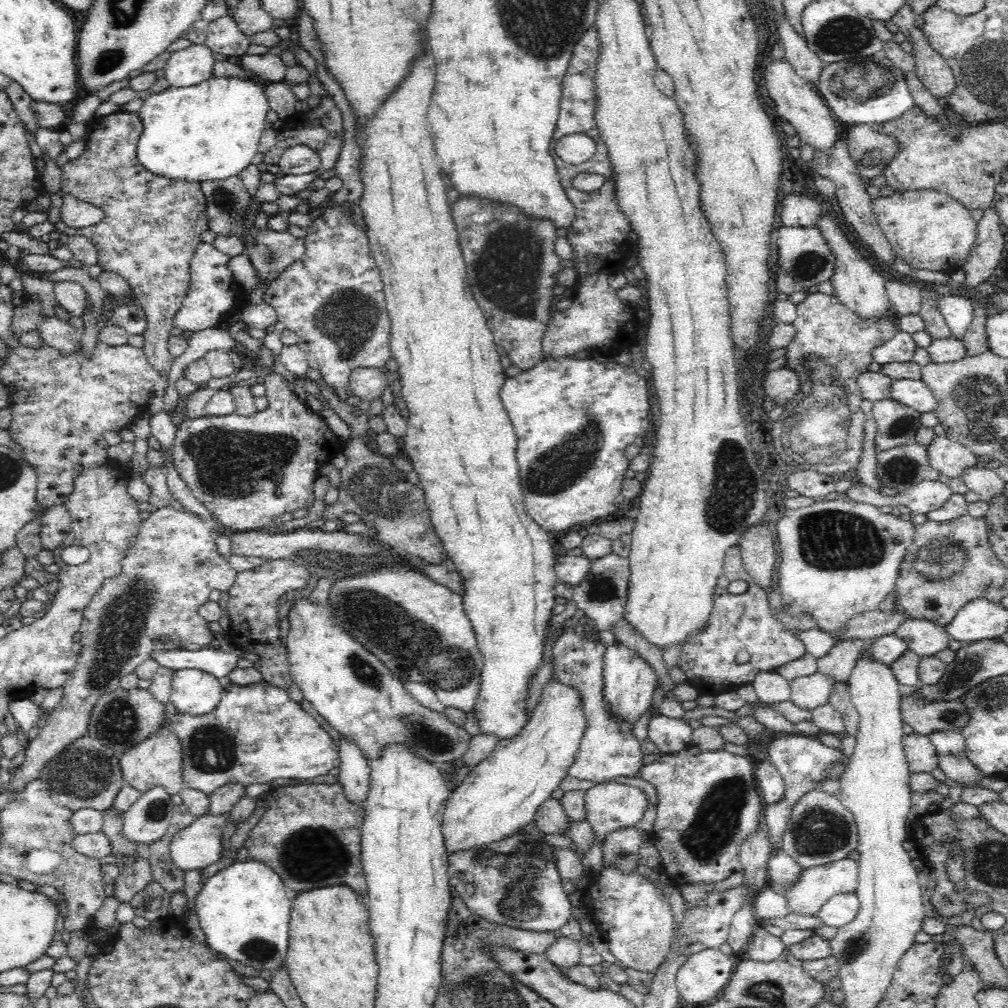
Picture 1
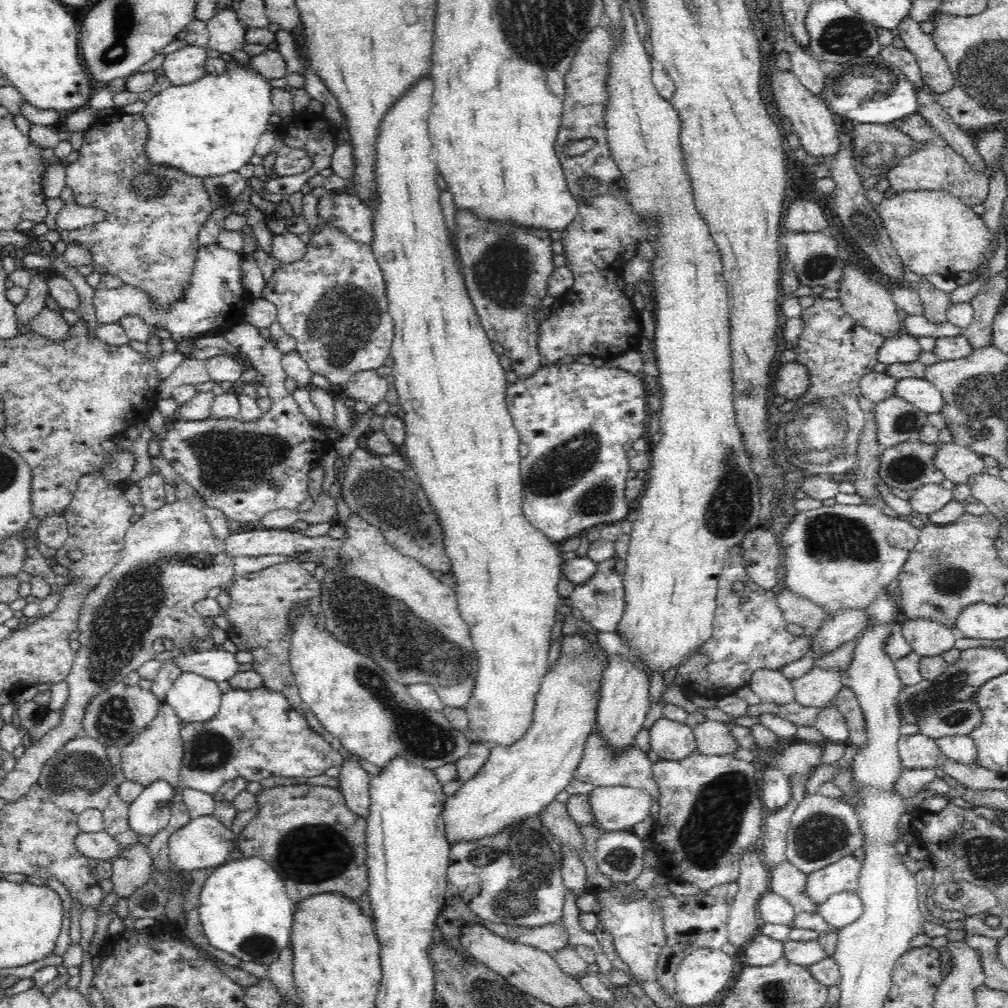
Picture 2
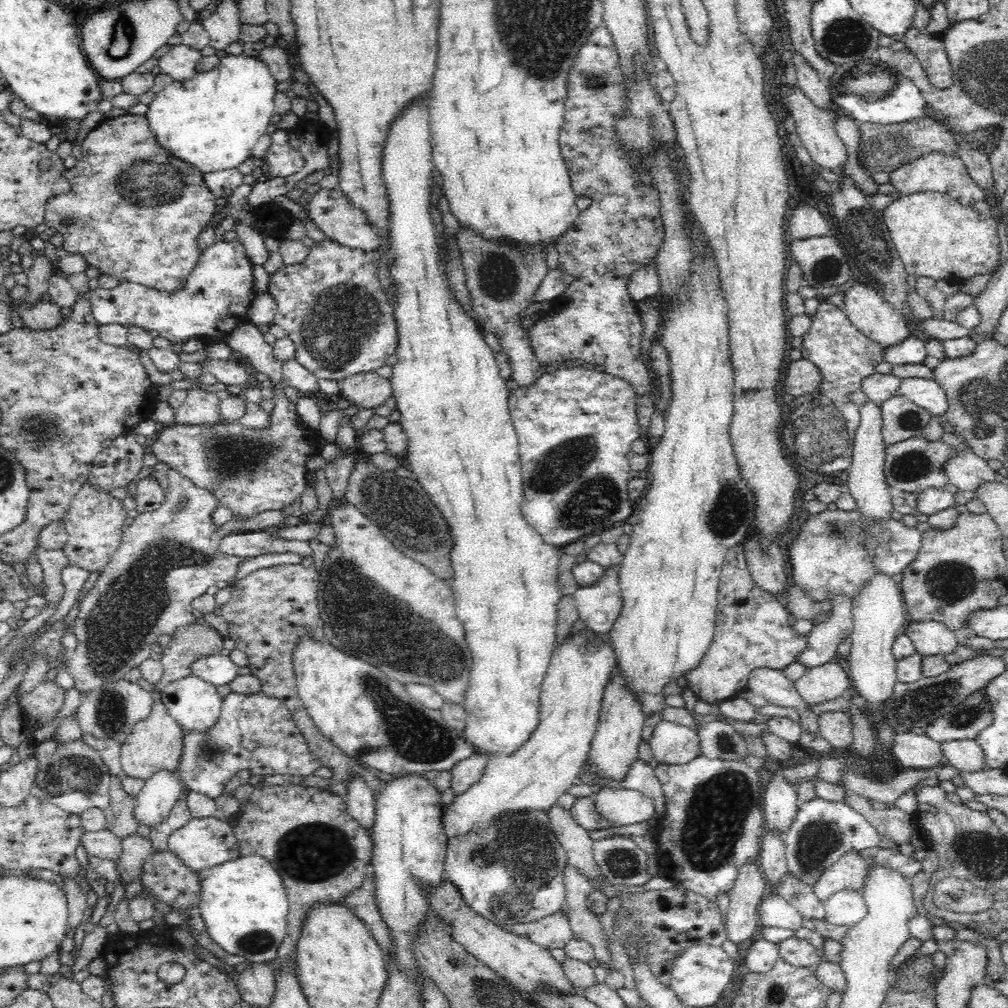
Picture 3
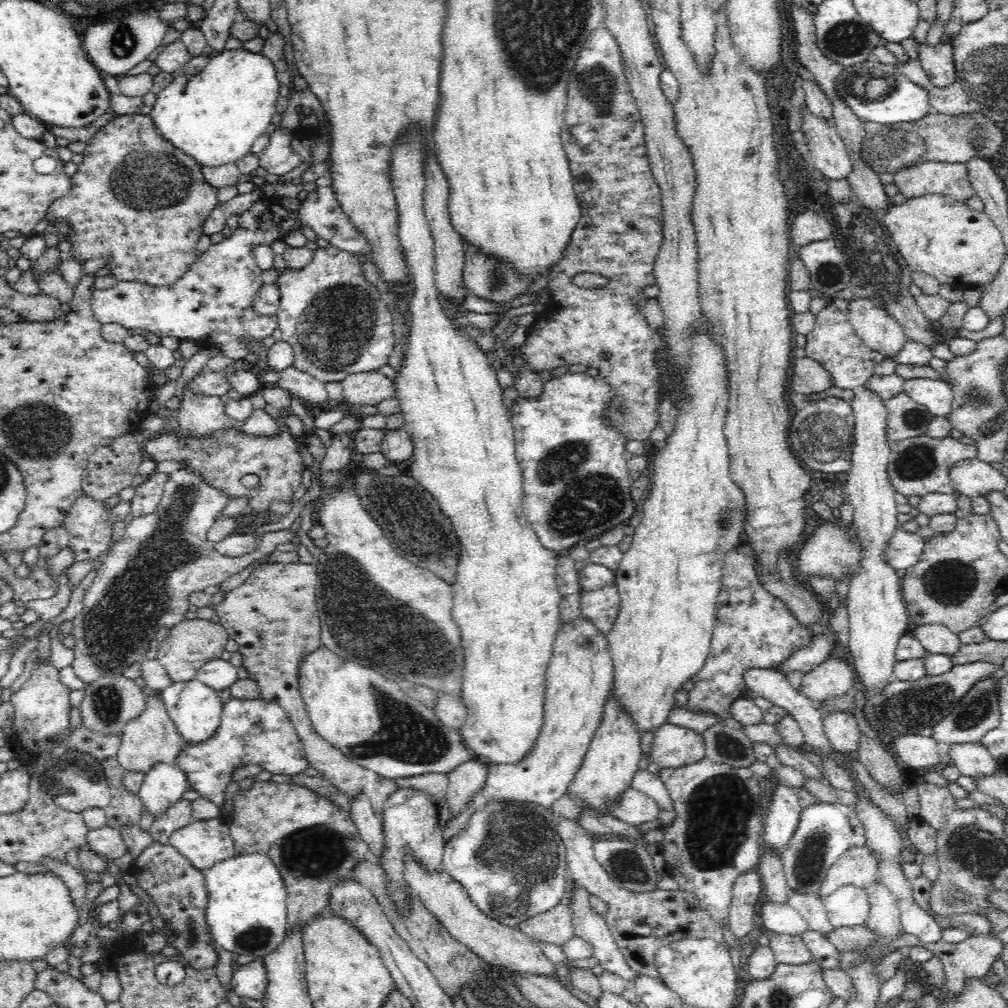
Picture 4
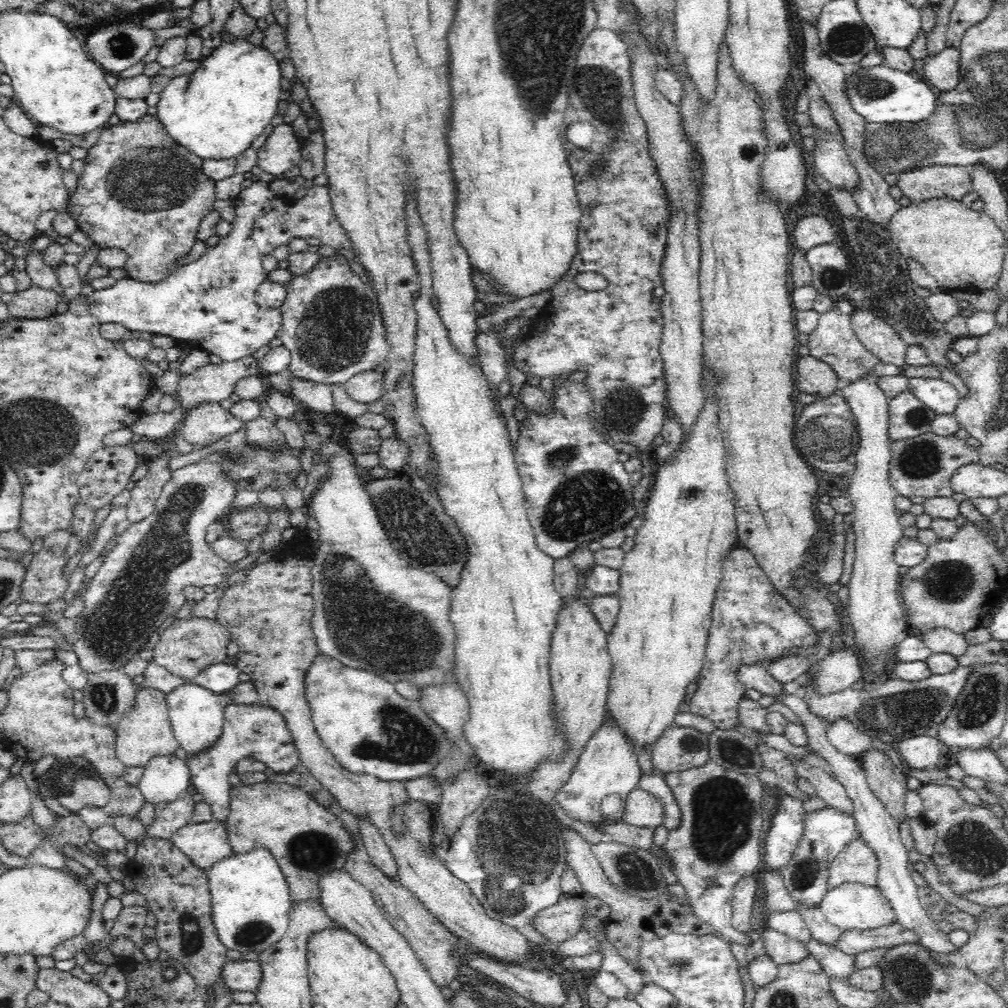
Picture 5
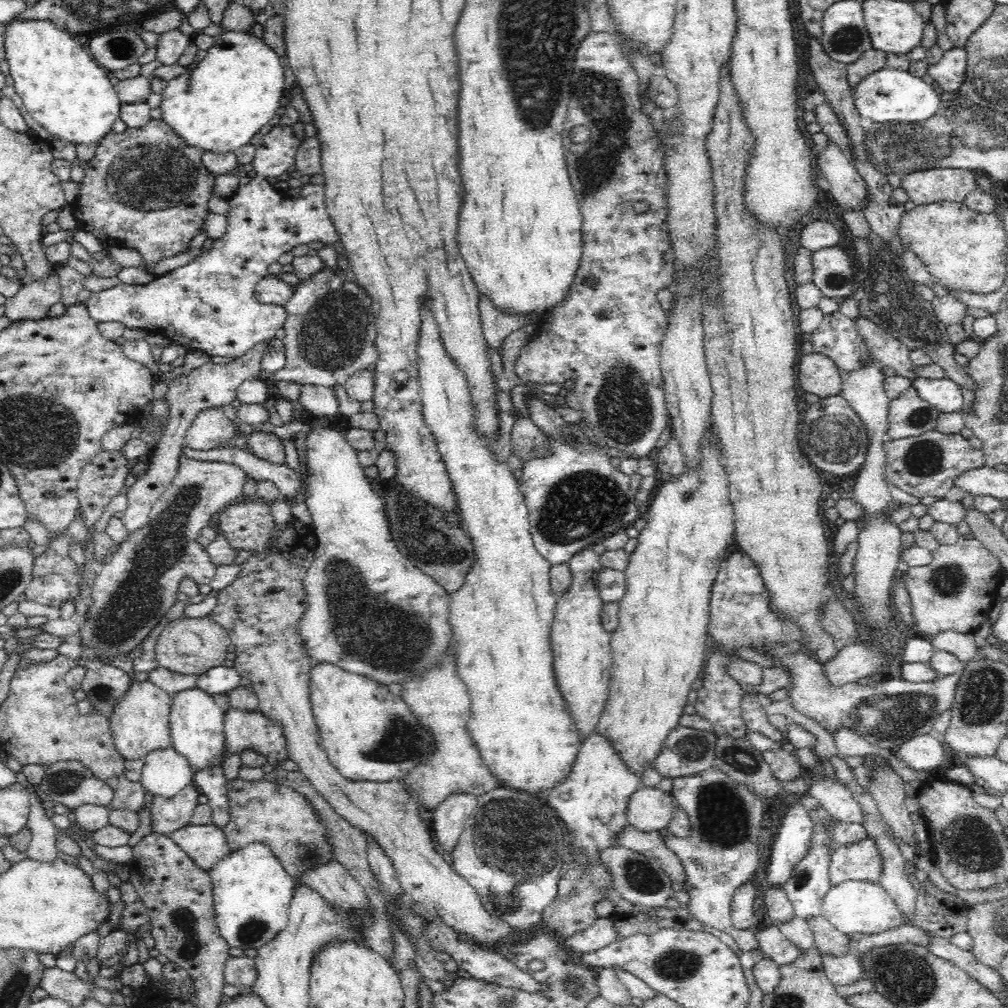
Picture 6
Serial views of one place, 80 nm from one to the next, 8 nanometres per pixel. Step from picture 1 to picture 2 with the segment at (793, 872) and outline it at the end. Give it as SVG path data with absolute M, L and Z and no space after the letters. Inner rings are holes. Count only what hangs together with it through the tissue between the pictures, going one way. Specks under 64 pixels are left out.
M788 859L775 864L769 874L772 875L769 883L770 890L788 900L799 912L817 913L819 911L820 904L814 904L803 891L807 883L806 873L790 863Z

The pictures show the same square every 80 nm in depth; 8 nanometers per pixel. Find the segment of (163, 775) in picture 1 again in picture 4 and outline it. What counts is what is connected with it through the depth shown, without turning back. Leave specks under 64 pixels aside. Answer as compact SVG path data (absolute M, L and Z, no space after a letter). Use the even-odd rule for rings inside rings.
M160 692L151 693L143 700L141 713L126 722L119 734L118 763L128 772L146 774L156 764L175 765L184 744L175 730L174 721L160 697Z

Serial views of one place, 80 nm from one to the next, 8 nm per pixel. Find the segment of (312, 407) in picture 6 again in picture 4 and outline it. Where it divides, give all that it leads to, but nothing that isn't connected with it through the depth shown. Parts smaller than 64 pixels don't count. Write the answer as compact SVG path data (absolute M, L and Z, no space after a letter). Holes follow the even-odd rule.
M294 365L285 368L281 372L278 382L274 382L269 386L286 389L294 397L300 397L305 405L316 406L318 410L326 410L331 405L325 389L325 382L296 369Z

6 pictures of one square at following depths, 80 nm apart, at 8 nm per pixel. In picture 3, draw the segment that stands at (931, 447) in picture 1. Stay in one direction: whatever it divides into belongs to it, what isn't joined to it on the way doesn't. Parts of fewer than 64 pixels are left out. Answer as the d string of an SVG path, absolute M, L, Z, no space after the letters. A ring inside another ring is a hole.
M962 451L961 454L954 455L952 459L945 460L945 475L951 485L956 486L959 490L967 492L972 496L978 492L978 488L982 484L992 484L996 481L996 471L994 471L987 463L986 459L974 454L974 451Z

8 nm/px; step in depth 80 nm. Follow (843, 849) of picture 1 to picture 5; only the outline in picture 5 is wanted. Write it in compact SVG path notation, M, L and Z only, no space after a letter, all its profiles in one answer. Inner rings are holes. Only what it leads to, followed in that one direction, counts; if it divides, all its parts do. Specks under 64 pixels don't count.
M824 807L819 811L805 814L805 828L799 840L797 850L781 870L786 889L790 891L794 902L804 907L818 907L828 892L827 880L829 868L835 856L846 848L846 844L861 837L856 819L852 815L838 811L834 807Z

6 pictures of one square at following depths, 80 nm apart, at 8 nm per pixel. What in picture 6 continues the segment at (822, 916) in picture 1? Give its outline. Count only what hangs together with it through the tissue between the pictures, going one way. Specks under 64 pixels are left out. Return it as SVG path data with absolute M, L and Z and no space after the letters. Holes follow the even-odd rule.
M866 880L844 881L831 886L821 906L821 915L846 936L877 935L890 928L900 927L906 920L906 913L898 907L884 885Z

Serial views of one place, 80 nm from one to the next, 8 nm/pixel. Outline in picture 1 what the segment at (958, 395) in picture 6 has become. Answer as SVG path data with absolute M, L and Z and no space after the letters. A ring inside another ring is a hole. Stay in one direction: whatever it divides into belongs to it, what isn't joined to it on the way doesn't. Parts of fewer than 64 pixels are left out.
M893 380L891 382L889 398L905 404L914 410L932 412L937 405L934 393L922 380Z

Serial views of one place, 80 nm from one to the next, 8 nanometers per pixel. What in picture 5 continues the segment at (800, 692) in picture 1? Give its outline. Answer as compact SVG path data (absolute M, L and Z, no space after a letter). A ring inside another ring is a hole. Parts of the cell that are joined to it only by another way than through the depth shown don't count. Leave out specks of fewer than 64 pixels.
M841 649L826 656L813 672L813 686L820 694L846 690L854 682L865 678L861 656L851 649Z

